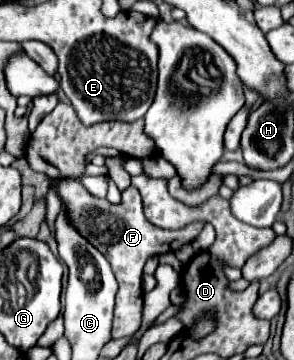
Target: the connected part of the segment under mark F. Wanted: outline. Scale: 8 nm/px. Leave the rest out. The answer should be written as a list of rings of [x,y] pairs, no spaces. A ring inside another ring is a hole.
[[[60,180],[56,188],[62,202],[66,204],[66,210],[70,212],[70,218],[74,220],[74,226],[106,256],[106,260],[110,262],[116,274],[118,294],[116,294],[116,306],[114,306],[112,338],[132,336],[142,322],[142,268],[146,260],[152,256],[180,250],[182,244],[192,242],[200,234],[204,224],[202,222],[190,224],[182,230],[164,230],[150,224],[144,216],[140,194],[134,186],[122,190],[120,204],[110,204],[108,200],[98,200],[96,196],[90,196],[80,182]]]

